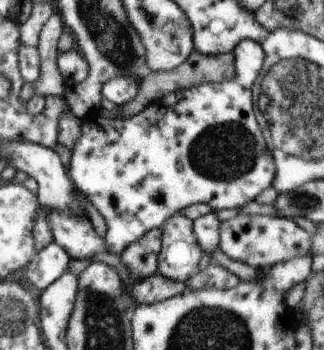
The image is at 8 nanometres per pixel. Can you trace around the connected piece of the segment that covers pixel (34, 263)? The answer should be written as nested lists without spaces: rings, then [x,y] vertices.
[[[49,243],[45,249],[29,259],[23,279],[27,279],[27,283],[33,285],[33,293],[39,295],[45,287],[49,287],[57,277],[67,271],[69,261],[71,257],[57,243]]]

